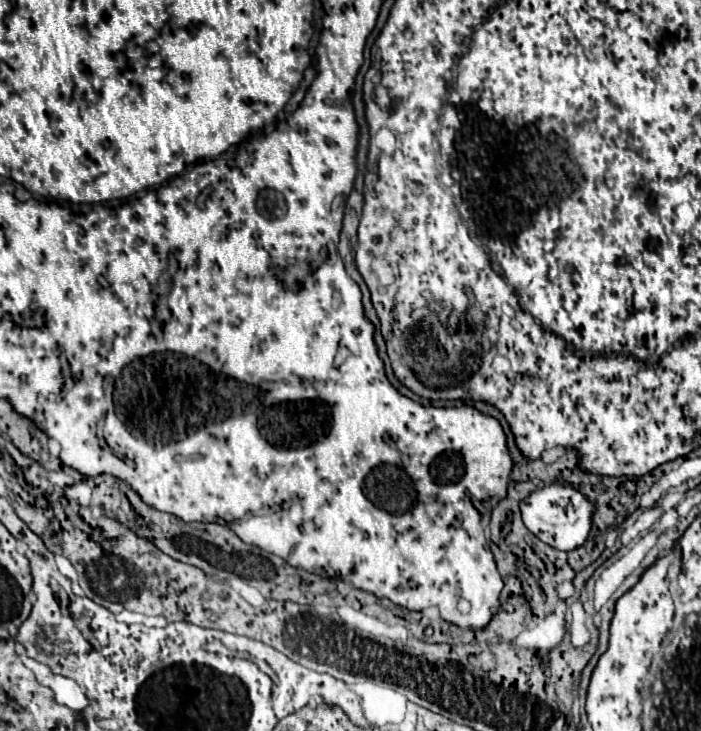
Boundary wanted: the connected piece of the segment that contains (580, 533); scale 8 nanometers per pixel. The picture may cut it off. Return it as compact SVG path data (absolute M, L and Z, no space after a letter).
M548 483L542 489L536 489L522 501L522 520L528 530L554 549L568 552L584 545L590 535L590 525L596 505L574 489L570 483Z

